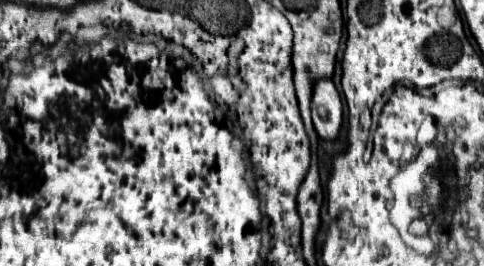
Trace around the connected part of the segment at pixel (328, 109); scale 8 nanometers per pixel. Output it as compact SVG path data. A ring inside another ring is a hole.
M318 78L312 84L312 122L320 138L334 140L342 124L342 102L330 78Z

